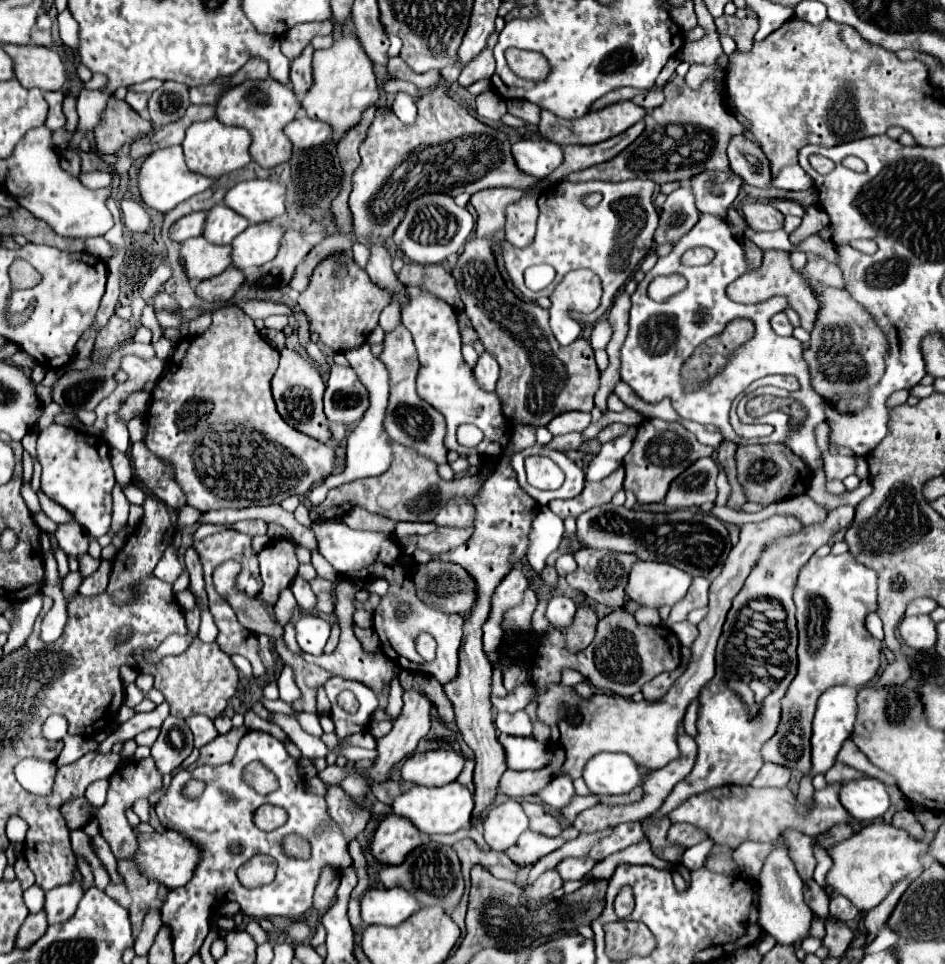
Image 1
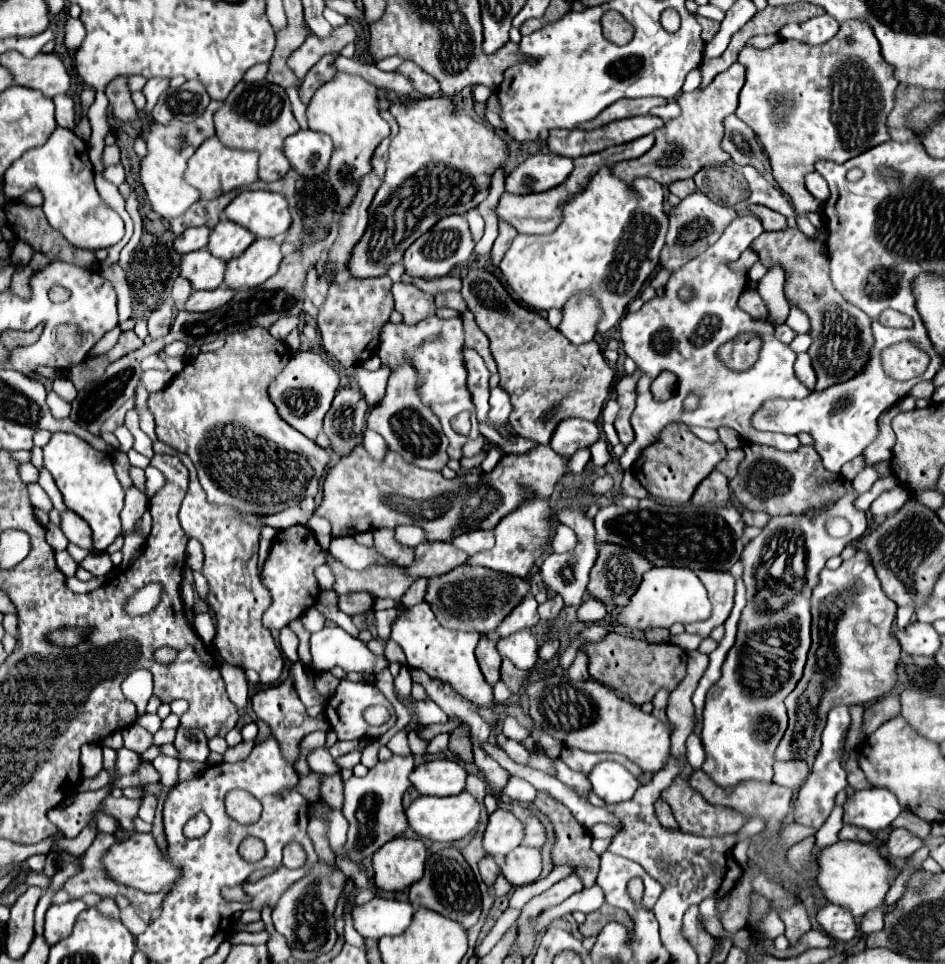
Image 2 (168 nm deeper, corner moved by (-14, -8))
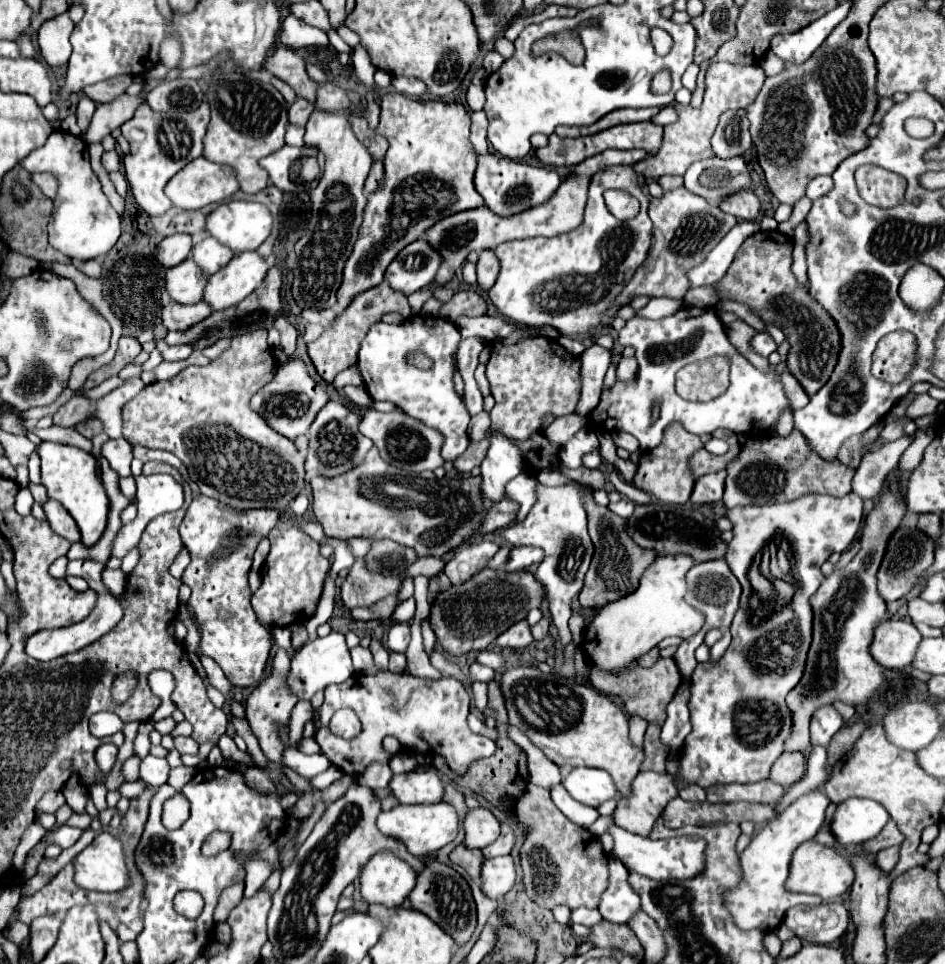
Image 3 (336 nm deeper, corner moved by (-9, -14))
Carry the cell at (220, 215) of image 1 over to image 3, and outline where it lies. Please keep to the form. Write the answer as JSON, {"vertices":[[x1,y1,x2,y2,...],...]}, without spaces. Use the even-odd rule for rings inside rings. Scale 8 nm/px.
{"vertices":[[209,236,209,238,205,238,193,246,191,256,203,268,203,272,215,274,217,270,221,270,223,266,229,264,229,260,235,256,235,252,231,248,223,246,213,236]]}

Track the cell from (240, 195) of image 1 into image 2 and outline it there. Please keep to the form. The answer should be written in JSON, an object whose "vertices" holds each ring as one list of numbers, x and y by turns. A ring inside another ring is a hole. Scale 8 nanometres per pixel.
{"vertices":[[244,190,226,208,224,216,244,228,256,238,274,238,290,228,288,202,282,194,266,190]]}

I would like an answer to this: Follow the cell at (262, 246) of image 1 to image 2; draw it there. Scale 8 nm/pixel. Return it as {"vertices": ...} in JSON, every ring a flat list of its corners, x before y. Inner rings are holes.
{"vertices":[[272,238,254,240,242,256,228,262,224,284,232,290,240,290,244,286,256,288,278,272,280,260,282,252,278,240]]}

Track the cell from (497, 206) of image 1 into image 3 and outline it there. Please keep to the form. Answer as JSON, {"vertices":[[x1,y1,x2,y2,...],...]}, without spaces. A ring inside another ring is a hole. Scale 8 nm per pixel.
{"vertices":[[483,250,477,262,477,288,487,292,495,284,497,276,499,276,499,258,495,256,493,250]]}

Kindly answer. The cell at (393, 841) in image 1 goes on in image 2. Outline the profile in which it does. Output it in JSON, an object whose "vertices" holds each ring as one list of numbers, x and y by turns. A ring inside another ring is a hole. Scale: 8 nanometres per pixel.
{"vertices":[[398,836,374,852,374,882,384,892,400,892,424,874,426,848,420,840]]}

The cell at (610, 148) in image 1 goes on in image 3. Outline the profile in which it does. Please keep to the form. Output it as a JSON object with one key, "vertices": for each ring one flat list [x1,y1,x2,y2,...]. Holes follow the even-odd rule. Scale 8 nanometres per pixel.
{"vertices":[[605,150,599,156,591,156,575,166,575,172,571,172,565,178,565,182,559,186,559,190,547,202,543,202,535,208,529,208,525,212,519,212,515,216,509,216,509,218,497,216,487,206,479,206,479,208,443,218,443,222,437,222,431,228,431,232,427,232,427,240,431,242,431,246,435,246,435,250,439,250,443,254,443,266,439,268,439,274,435,278,437,284,447,284,453,278,455,270,465,262,465,258,471,250,479,252,485,248,497,248,499,244,503,244,507,240,521,240,521,238,533,238,533,236,559,236,563,232,577,228,583,222,587,188,589,188,593,174,607,166,621,166,621,164,633,166,635,162,643,160,645,156,647,156,645,150]]}

